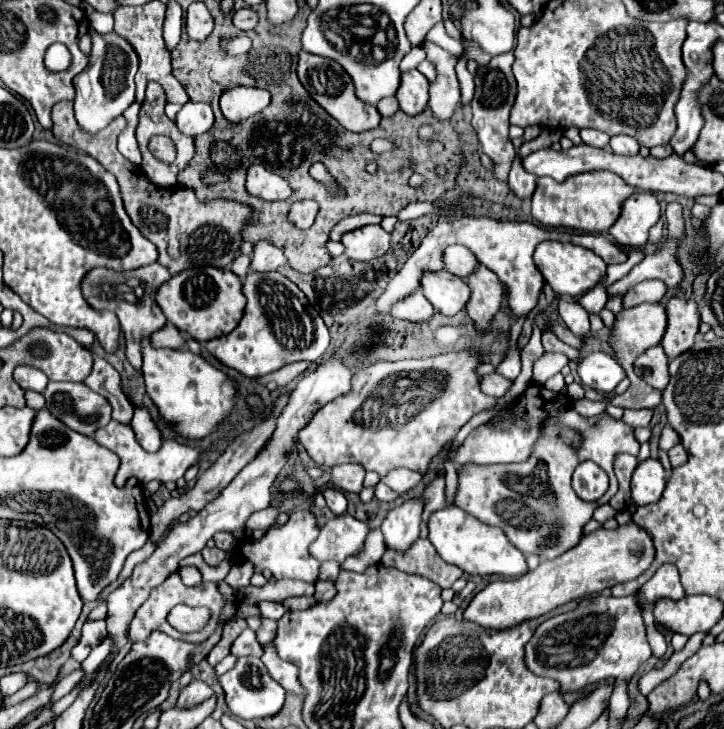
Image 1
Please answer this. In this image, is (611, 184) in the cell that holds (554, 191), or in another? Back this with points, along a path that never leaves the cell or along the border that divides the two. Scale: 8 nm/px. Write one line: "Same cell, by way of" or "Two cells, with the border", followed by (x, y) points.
Same cell, by way of (583, 195)

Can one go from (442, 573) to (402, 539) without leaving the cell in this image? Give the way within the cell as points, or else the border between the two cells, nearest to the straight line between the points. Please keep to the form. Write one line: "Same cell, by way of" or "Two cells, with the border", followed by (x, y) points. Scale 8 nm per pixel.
Two cells, with the border (387, 549), (394, 552), (407, 552), (412, 547), (412, 544), (414, 544), (414, 542), (416, 542), (416, 540), (420, 537)

